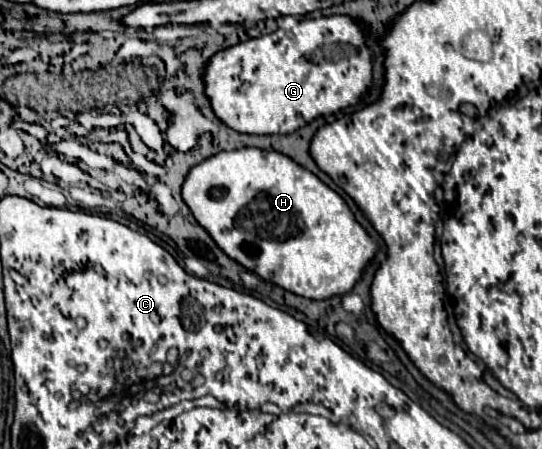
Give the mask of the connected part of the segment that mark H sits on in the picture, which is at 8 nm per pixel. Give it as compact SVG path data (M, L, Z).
M254 147L220 151L190 169L182 185L182 197L196 221L228 257L258 273L262 279L308 299L346 295L362 279L362 273L378 253L378 245L356 221L346 201L306 167L278 151Z

